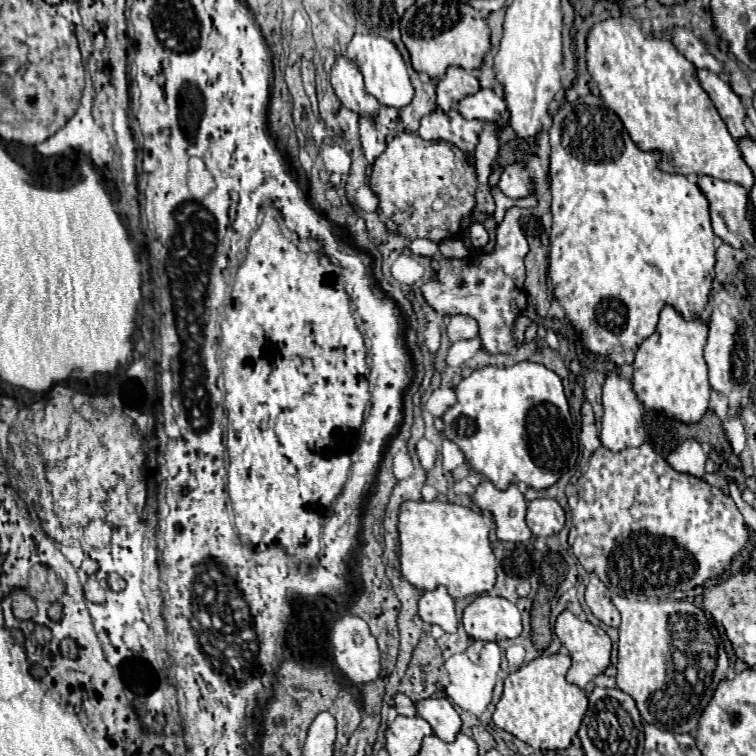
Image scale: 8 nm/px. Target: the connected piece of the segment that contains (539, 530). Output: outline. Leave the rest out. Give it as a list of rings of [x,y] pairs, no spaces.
[[[534,499],[528,503],[526,523],[536,537],[548,537],[564,527],[566,515],[556,499]]]

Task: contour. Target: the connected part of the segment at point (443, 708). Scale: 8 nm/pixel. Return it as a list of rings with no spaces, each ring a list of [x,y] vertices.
[[[424,699],[416,703],[416,707],[418,715],[432,725],[434,735],[438,735],[442,741],[452,743],[458,737],[462,729],[462,719],[448,699]]]

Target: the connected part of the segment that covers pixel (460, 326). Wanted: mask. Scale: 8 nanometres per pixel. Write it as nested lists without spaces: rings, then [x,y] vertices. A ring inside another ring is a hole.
[[[454,315],[448,321],[448,339],[460,341],[460,339],[472,339],[478,337],[478,323],[472,317],[466,315]]]

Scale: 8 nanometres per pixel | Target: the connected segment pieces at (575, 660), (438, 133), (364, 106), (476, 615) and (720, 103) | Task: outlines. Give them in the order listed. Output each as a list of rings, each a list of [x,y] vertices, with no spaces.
[[[570,611],[560,613],[560,617],[556,619],[554,631],[556,631],[558,639],[562,641],[562,645],[568,649],[568,653],[570,653],[570,657],[572,657],[572,667],[570,667],[568,673],[566,673],[566,681],[578,685],[580,689],[586,689],[586,687],[590,685],[590,681],[592,681],[594,677],[598,677],[600,673],[604,673],[606,667],[610,665],[612,641],[608,639],[608,635],[606,635],[600,627],[596,627],[596,625],[592,625],[592,623],[588,623],[588,621],[578,619],[578,617],[576,617],[574,613],[570,613]]]
[[[436,109],[422,117],[418,135],[426,141],[428,139],[450,141],[456,147],[464,149],[468,157],[472,157],[480,131],[482,131],[480,121],[468,121],[456,109],[450,109],[448,113],[442,109]]]
[[[344,55],[338,57],[332,69],[332,87],[346,109],[374,121],[380,111],[380,103],[364,93],[362,75],[356,71],[356,67],[352,67],[352,63],[348,63]]]
[[[476,597],[462,617],[464,631],[478,641],[516,639],[522,633],[522,617],[514,603],[502,597]]]
[[[698,69],[698,79],[702,83],[702,87],[706,89],[706,93],[710,95],[710,99],[714,101],[720,117],[724,119],[730,135],[734,137],[734,141],[740,141],[744,137],[748,137],[748,129],[744,125],[746,119],[746,109],[742,99],[732,91],[732,87],[718,75],[712,75],[712,71],[704,71]]]

